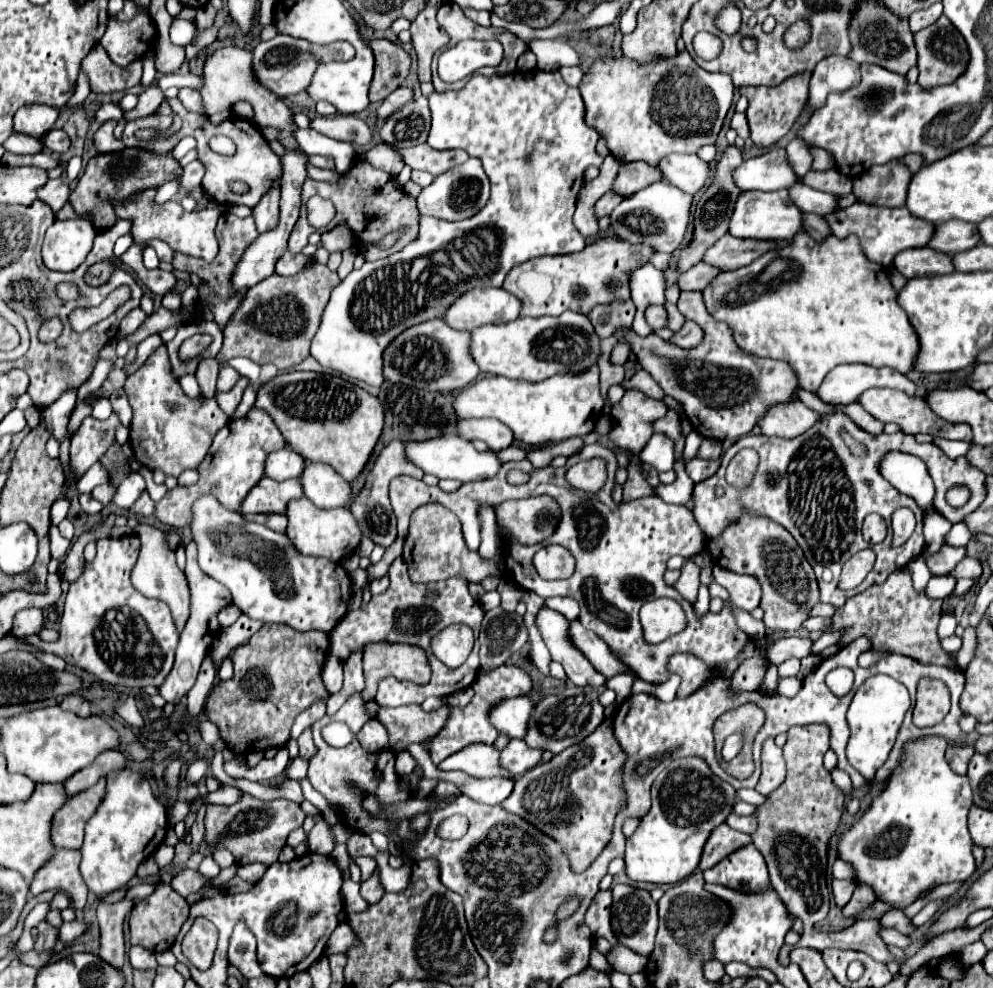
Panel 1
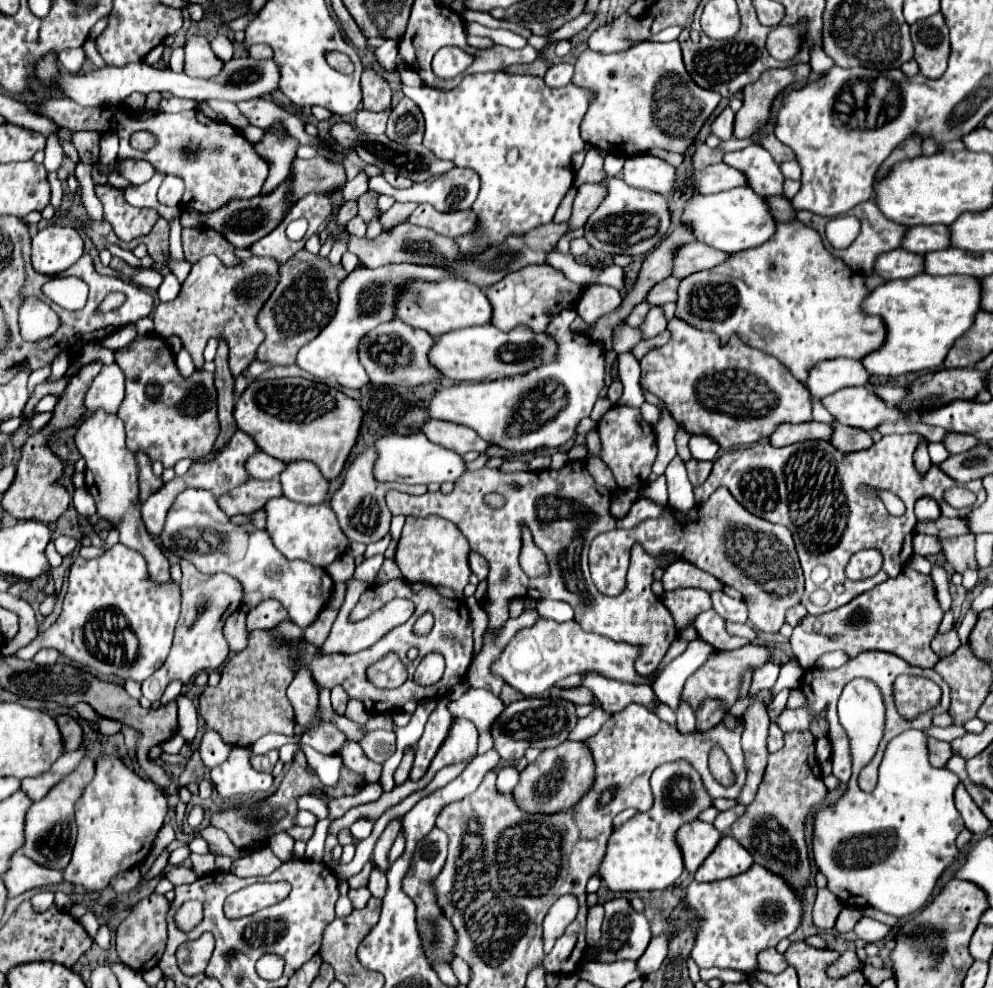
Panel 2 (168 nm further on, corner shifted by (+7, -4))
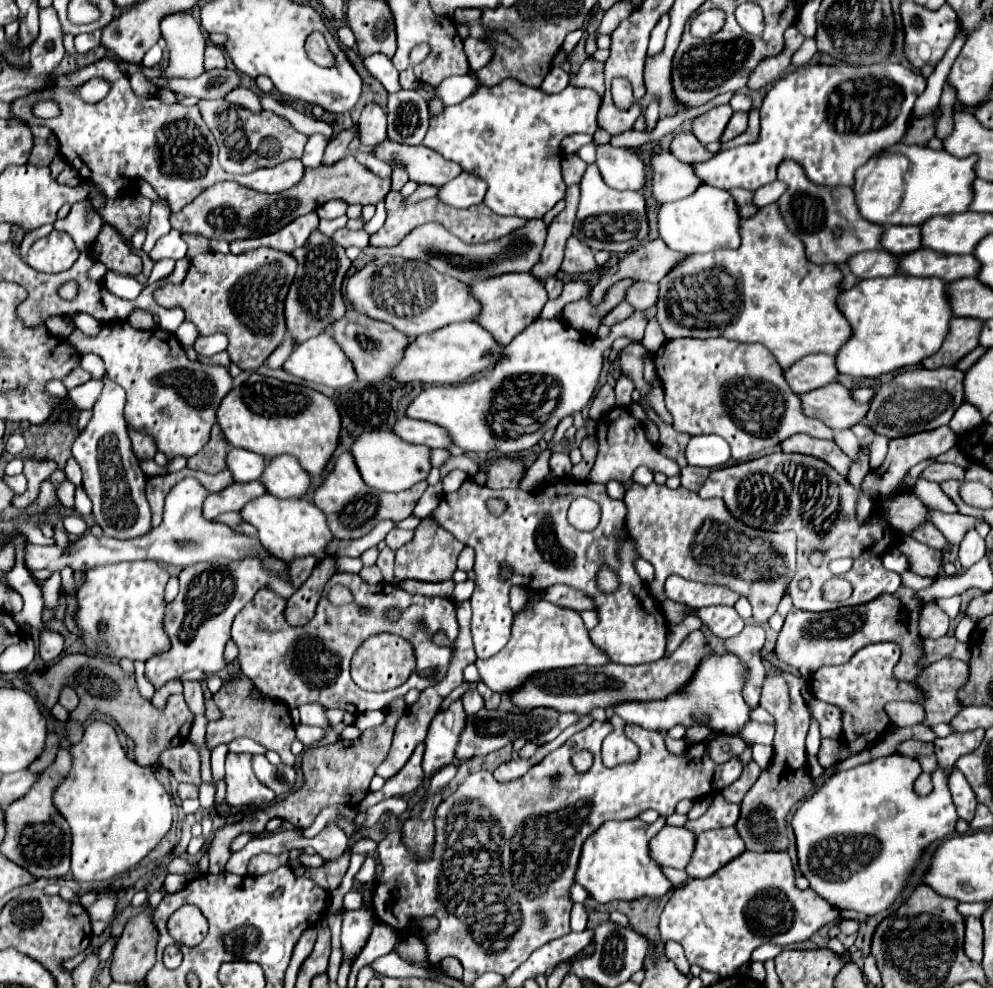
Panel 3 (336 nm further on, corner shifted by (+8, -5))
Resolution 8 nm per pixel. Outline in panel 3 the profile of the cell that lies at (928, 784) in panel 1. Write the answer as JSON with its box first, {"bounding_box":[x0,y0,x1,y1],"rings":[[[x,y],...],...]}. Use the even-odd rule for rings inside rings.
{"bounding_box":[792,752,958,916],"rings":[[[896,752],[846,772],[836,772],[796,810],[792,828],[796,834],[800,870],[810,880],[810,888],[838,910],[856,910],[870,916],[888,910],[904,892],[924,850],[954,834],[958,816],[948,792],[948,774],[936,770],[932,792],[914,800],[914,782],[918,774],[922,774],[920,762]]]}

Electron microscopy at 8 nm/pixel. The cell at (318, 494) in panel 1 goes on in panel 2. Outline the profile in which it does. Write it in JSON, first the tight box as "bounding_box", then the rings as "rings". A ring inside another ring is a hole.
{"bounding_box":[279,461,329,505],"rings":[[[291,461],[279,475],[283,495],[305,505],[319,505],[325,501],[329,481],[323,479],[317,465],[311,461]]]}

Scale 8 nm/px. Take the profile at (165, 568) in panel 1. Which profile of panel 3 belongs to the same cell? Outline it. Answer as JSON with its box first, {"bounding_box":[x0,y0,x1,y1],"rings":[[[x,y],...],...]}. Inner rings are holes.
{"bounding_box":[72,376,150,540],"rings":[[[104,376],[104,392],[92,408],[92,418],[78,434],[72,456],[78,460],[84,474],[84,490],[94,504],[94,518],[106,536],[118,540],[132,540],[150,532],[150,506],[144,496],[146,478],[132,452],[128,428],[122,416],[126,402],[124,390]]]}

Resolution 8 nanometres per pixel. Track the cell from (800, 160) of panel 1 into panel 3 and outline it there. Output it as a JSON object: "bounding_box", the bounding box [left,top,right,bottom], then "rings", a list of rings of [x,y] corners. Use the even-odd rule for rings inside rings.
{"bounding_box":[778,160,884,264],"rings":[[[784,160],[778,166],[778,180],[788,184],[788,190],[778,200],[782,216],[788,224],[788,228],[794,234],[798,234],[802,238],[802,242],[806,244],[808,260],[812,260],[816,264],[828,264],[828,262],[846,264],[848,258],[852,258],[858,252],[882,248],[880,234],[884,232],[884,228],[880,228],[880,224],[872,224],[872,222],[864,220],[860,216],[852,188],[842,186],[842,188],[828,190],[822,186],[816,186],[806,178],[802,166],[792,160]],[[836,226],[840,226],[846,232],[840,238],[832,240],[832,228],[836,228]]]}

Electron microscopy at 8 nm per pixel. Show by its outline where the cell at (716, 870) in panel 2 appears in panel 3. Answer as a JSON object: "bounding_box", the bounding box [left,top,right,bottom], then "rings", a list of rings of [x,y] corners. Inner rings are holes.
{"bounding_box":[686,828,746,878],"rings":[[[720,828],[698,834],[696,848],[692,854],[686,872],[690,878],[706,878],[726,866],[734,856],[740,856],[746,850],[736,828]]]}

